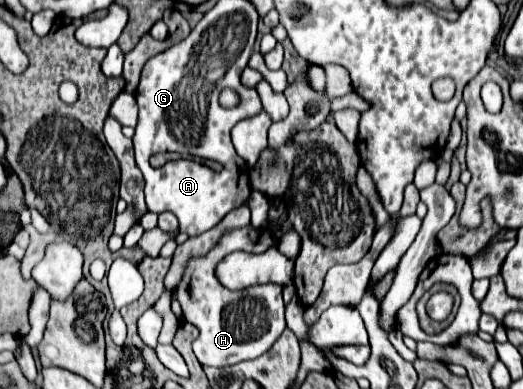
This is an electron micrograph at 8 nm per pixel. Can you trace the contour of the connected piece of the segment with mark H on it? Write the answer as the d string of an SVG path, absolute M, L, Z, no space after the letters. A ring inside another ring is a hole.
M252 225L226 231L218 243L204 255L192 257L184 265L184 275L176 287L176 299L182 305L184 321L198 327L200 335L192 343L192 351L202 365L224 367L236 365L246 359L260 357L286 329L282 287L276 283L252 285L240 291L230 291L214 277L216 263L232 251L268 251L274 245L274 233L270 227L254 229Z

